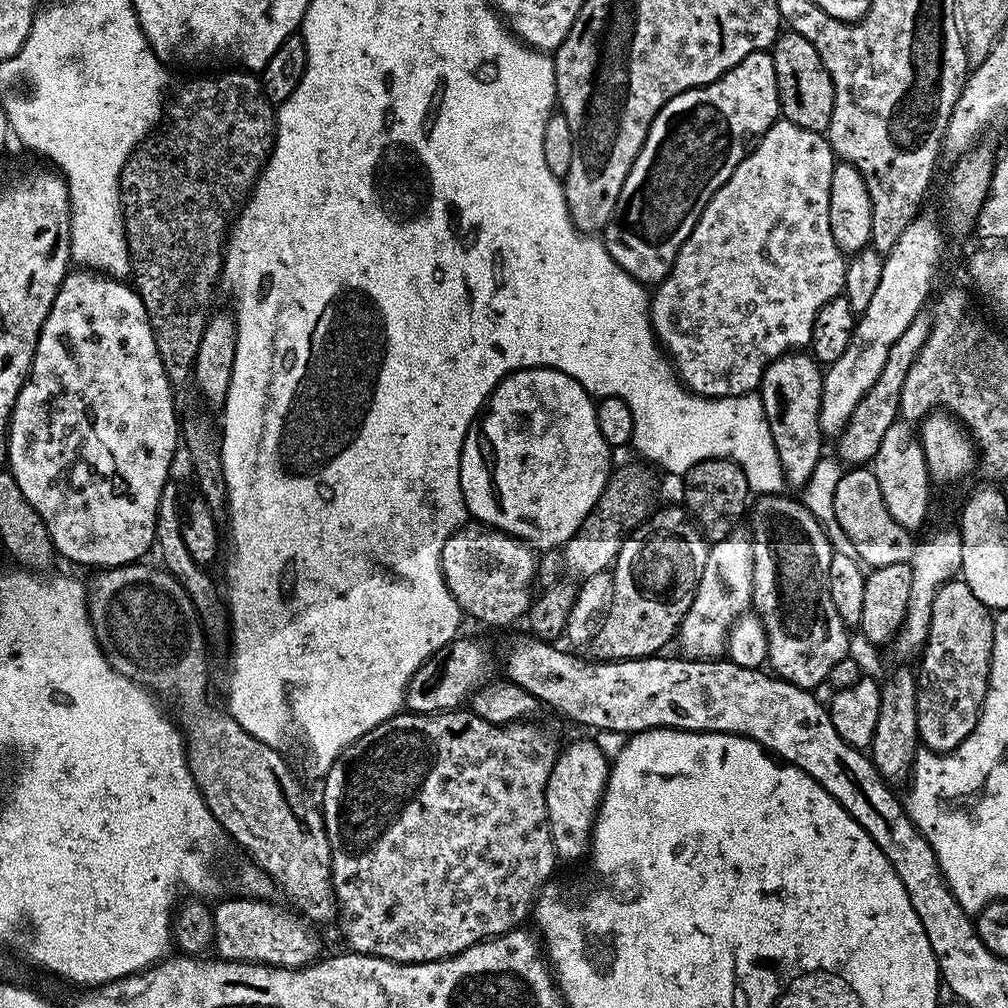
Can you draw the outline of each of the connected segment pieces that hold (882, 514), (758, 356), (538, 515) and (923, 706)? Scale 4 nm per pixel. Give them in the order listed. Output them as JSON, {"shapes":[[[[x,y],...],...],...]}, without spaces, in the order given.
{"shapes":[[[[856,466],[841,473],[835,487],[834,512],[843,532],[854,542],[860,560],[867,562],[871,569],[897,562],[911,563],[917,543],[911,539],[911,533],[890,516],[876,476],[869,467]]],[[[783,118],[777,119],[775,124],[766,130],[766,134],[756,143],[755,148],[749,152],[744,161],[741,162],[734,174],[718,191],[714,198],[702,210],[690,238],[678,250],[674,258],[671,270],[663,280],[655,285],[656,293],[650,296],[647,305],[648,315],[652,321],[652,331],[659,343],[668,347],[667,355],[676,359],[674,372],[679,383],[688,391],[696,393],[697,396],[715,398],[718,396],[747,396],[755,393],[760,387],[760,377],[764,375],[765,368],[777,360],[779,356],[793,350],[803,349],[811,345],[812,327],[816,321],[816,315],[835,296],[841,295],[844,290],[844,269],[846,267],[845,253],[834,242],[834,234],[830,234],[830,174],[837,164],[832,146],[828,142],[827,135],[802,130],[802,126],[794,126],[794,122]]],[[[553,368],[512,372],[491,398],[468,433],[460,455],[460,485],[469,517],[523,540],[533,549],[559,549],[584,526],[584,520],[608,485],[610,449],[598,430],[596,404],[574,378]]],[[[952,578],[941,584],[934,598],[934,610],[928,623],[928,643],[924,645],[917,669],[916,709],[920,744],[938,754],[952,752],[973,732],[980,720],[988,682],[992,671],[992,639],[994,638],[993,613],[978,598],[963,579]]]]}

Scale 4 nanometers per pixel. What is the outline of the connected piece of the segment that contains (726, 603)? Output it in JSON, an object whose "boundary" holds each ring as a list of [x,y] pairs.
{"boundary":[[[737,530],[708,549],[706,567],[690,608],[685,612],[678,633],[679,651],[694,660],[715,660],[726,652],[732,625],[752,608],[754,550],[751,539]]]}

